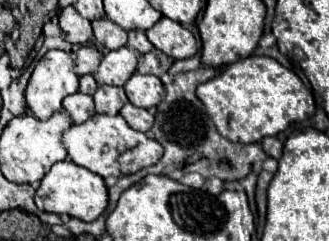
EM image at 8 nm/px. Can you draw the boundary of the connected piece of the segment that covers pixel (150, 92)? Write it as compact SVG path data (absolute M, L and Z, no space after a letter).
M134 72L126 84L124 84L126 96L134 106L142 106L142 108L150 108L150 106L158 106L164 98L164 84L160 82L158 76L152 74L138 74Z

